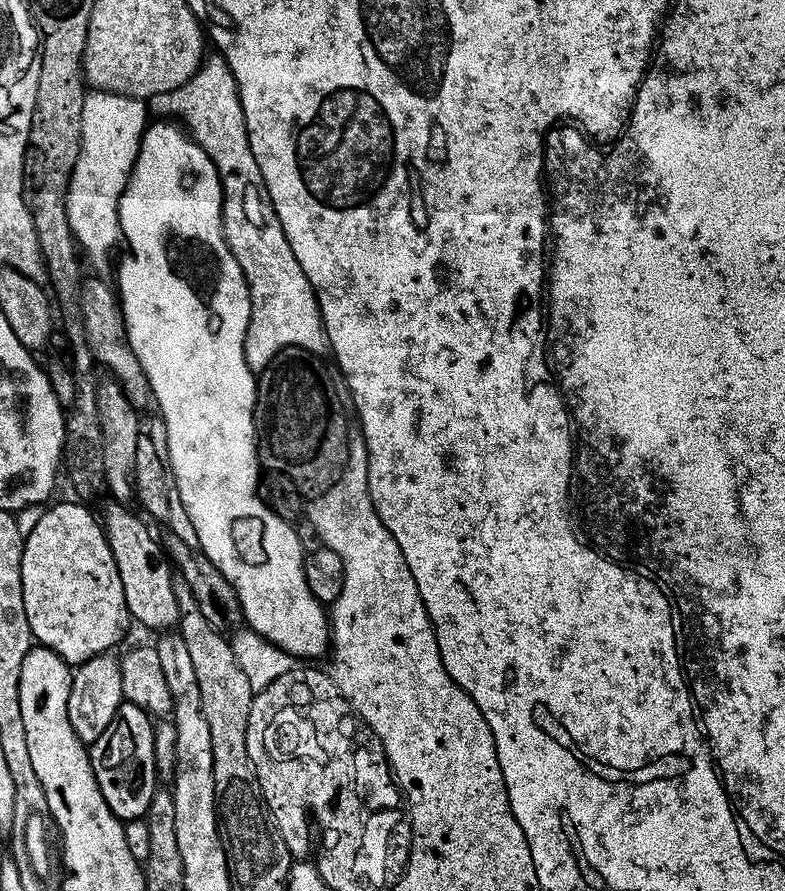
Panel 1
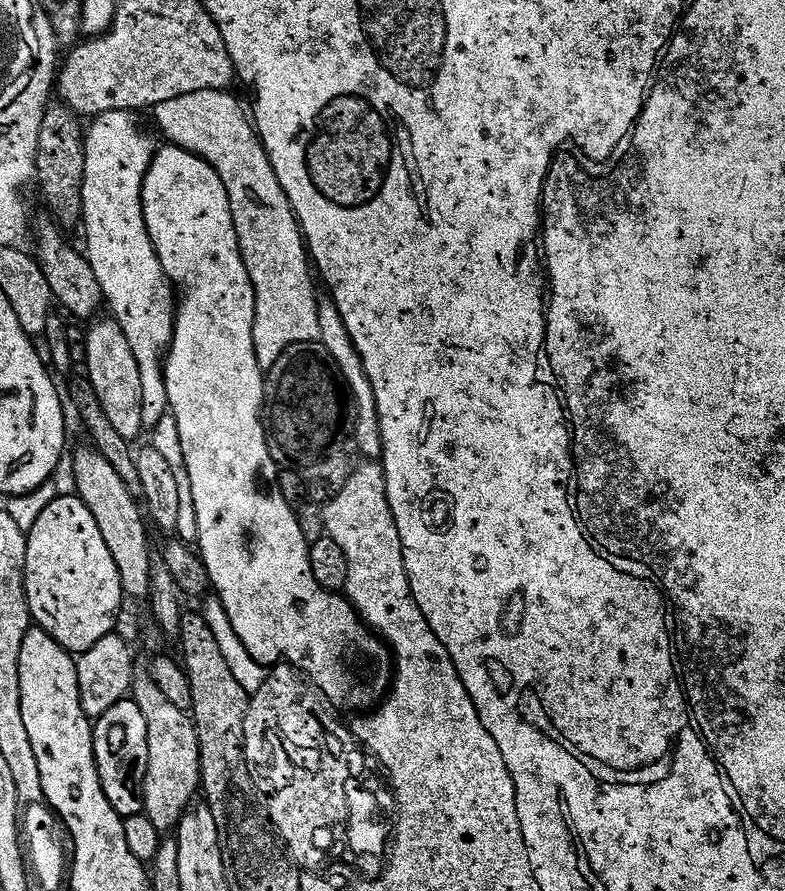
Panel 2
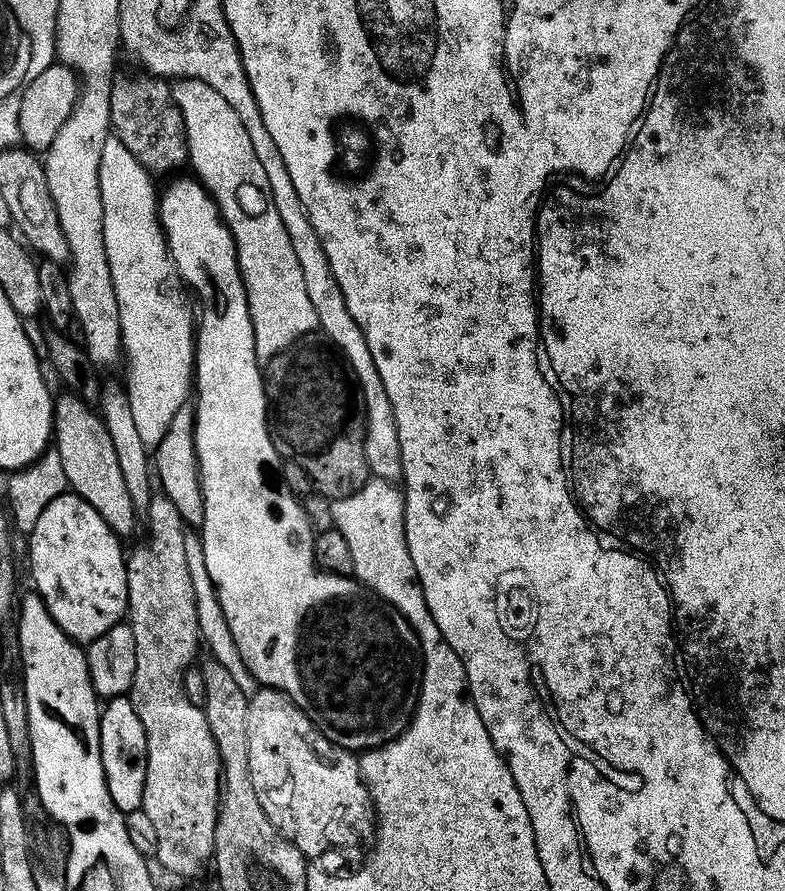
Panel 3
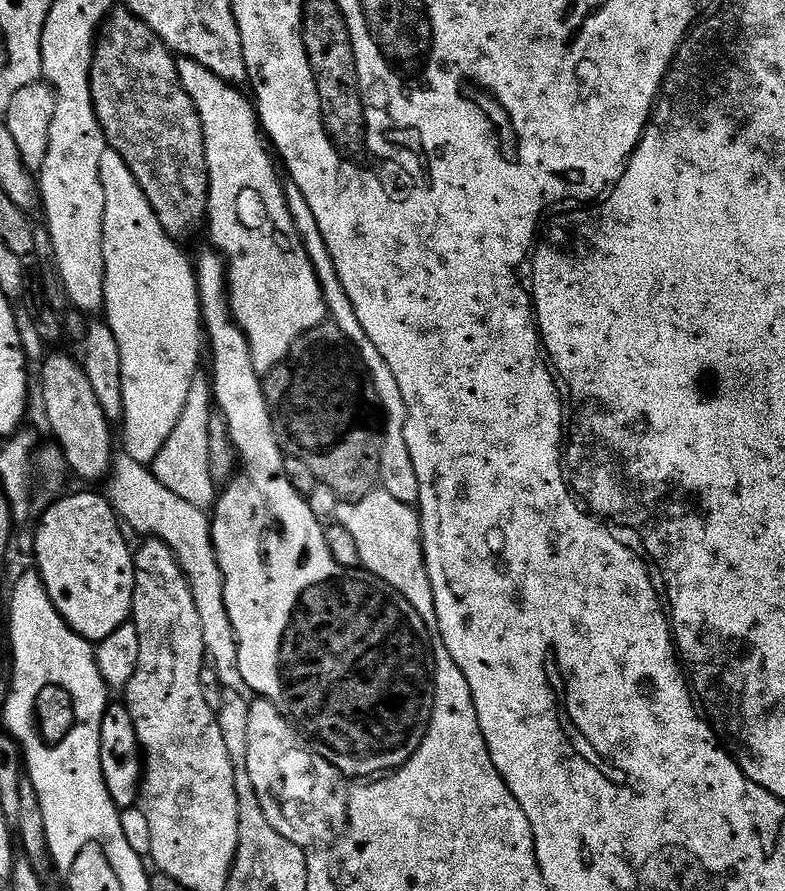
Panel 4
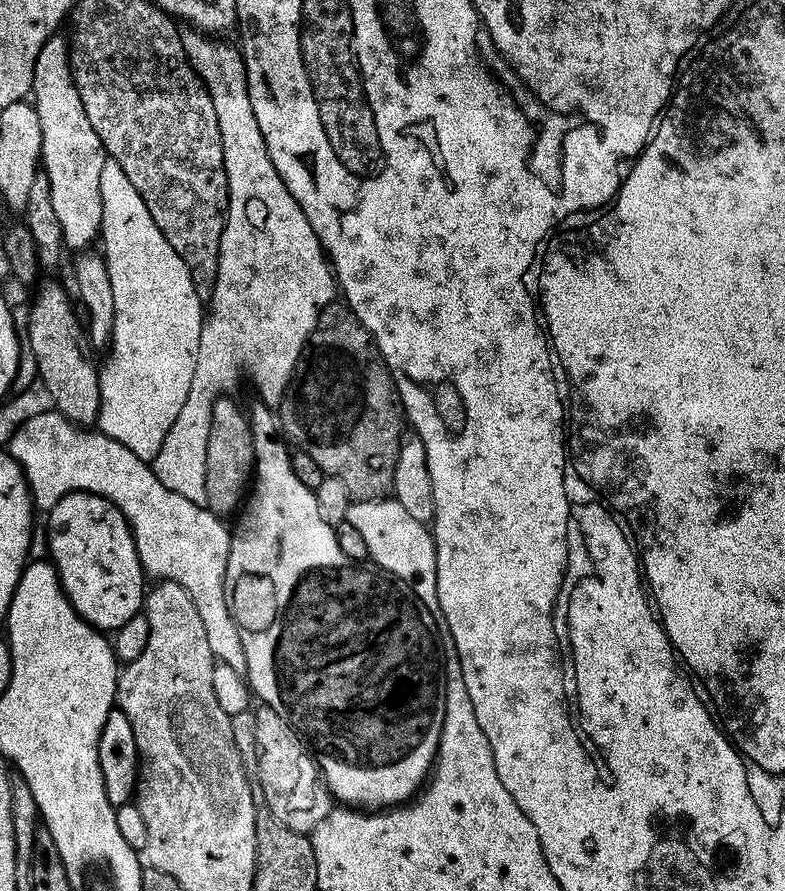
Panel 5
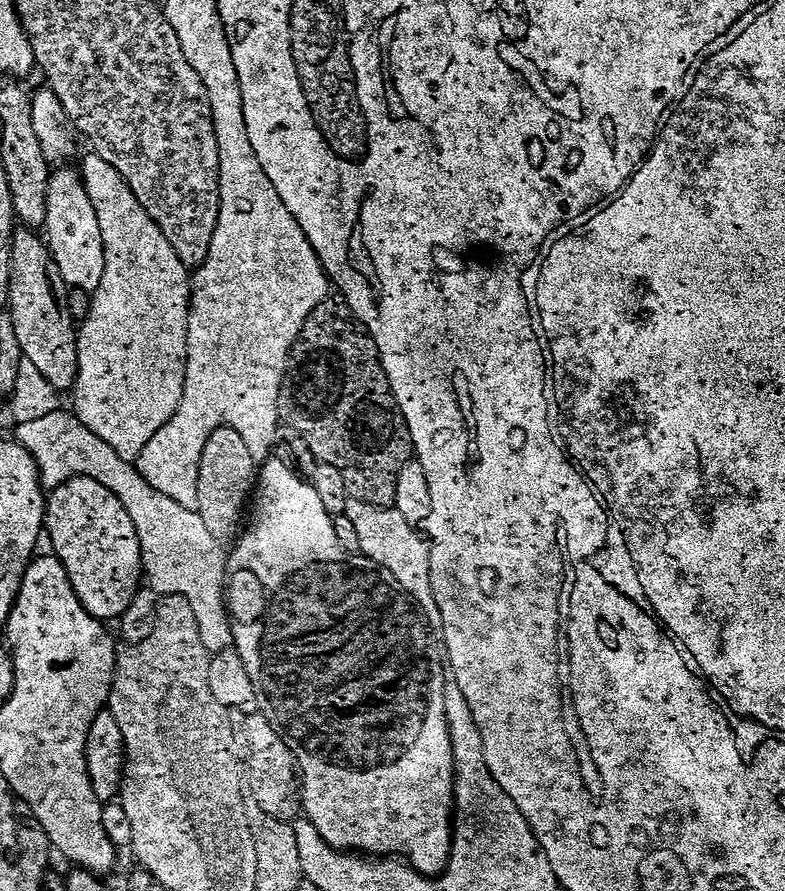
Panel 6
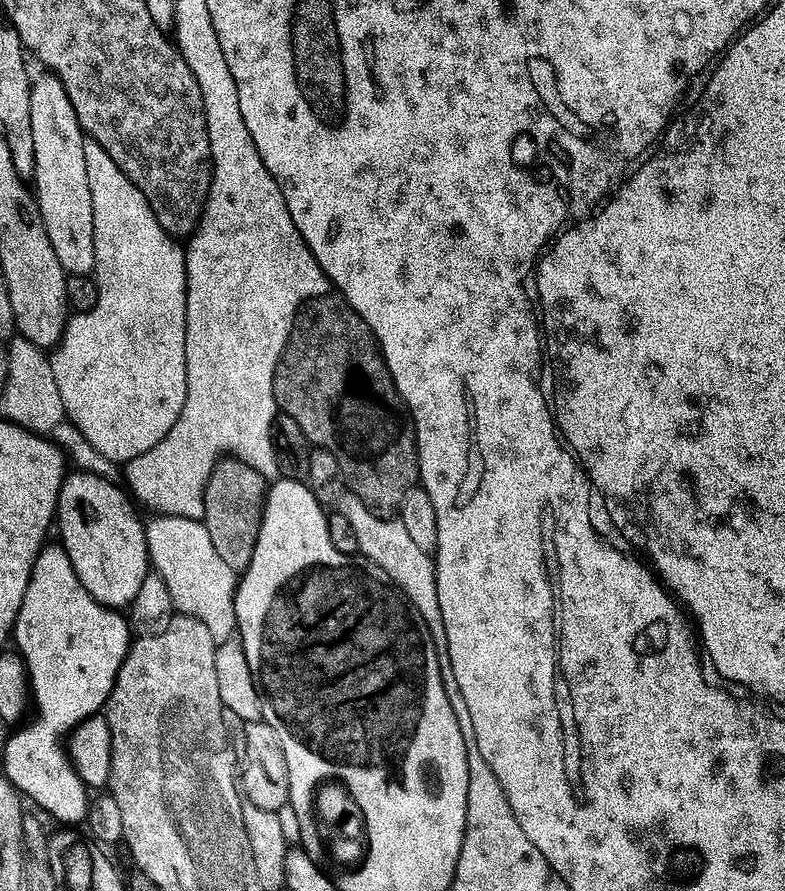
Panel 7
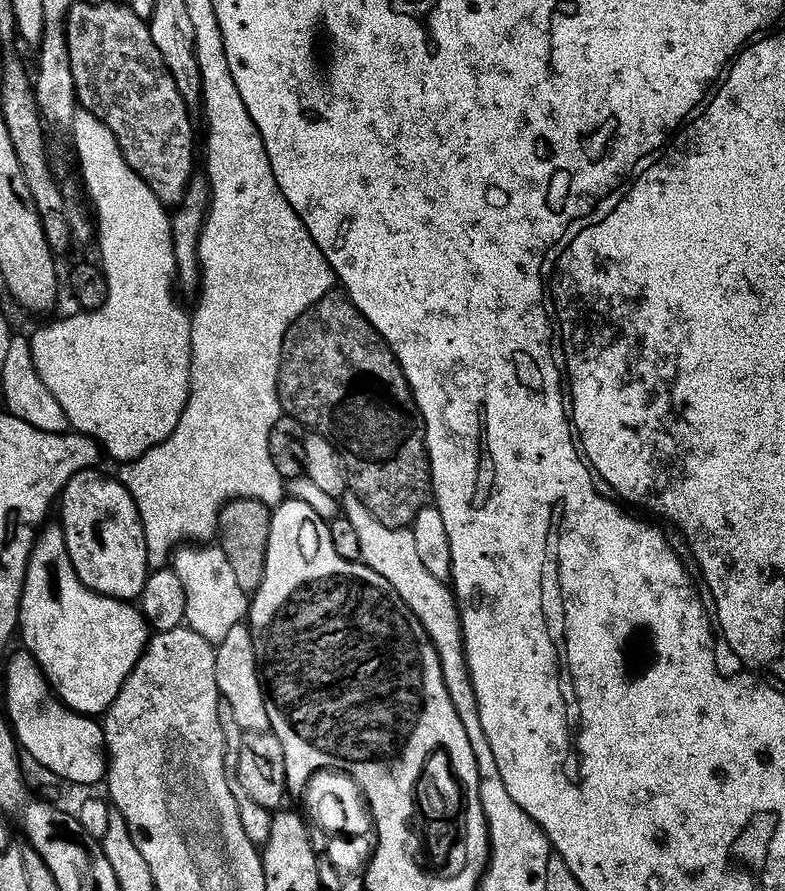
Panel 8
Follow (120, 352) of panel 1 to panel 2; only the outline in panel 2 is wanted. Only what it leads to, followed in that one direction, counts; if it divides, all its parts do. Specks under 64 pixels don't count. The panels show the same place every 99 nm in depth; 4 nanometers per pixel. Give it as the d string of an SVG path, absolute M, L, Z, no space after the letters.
M51 215L31 217L30 236L33 241L36 239L36 248L34 247L36 261L40 264L42 274L46 274L46 282L50 286L55 303L59 307L61 304L69 317L70 315L95 317L99 313L96 311L102 308L98 278L94 278L94 270L90 270L87 255L81 249L79 252L74 245L68 244L63 231L65 232L65 229Z

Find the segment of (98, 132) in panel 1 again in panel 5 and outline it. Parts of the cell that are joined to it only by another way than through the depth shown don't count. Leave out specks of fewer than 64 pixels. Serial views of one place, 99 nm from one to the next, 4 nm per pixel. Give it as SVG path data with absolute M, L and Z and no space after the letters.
M105 159L100 179L102 190L102 222L99 239L104 240L102 255L110 274L110 290L114 290L114 326L107 349L104 368L99 369L100 418L99 431L132 450L138 458L151 462L166 438L186 394L190 394L190 382L194 382L194 366L198 358L200 331L206 315L205 305L194 294L194 282L186 262L178 258L174 246L166 242L162 230L150 218L142 194L134 190L134 182L126 178L126 170L114 159Z

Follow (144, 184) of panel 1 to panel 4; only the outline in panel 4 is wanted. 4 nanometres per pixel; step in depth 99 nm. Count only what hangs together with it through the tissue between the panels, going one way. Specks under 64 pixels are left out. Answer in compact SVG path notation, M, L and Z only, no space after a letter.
M207 250L200 257L195 257L194 271L196 274L196 289L200 295L200 314L202 328L206 333L206 340L212 343L212 376L210 375L210 392L214 397L215 407L223 416L227 428L228 437L235 448L238 457L238 471L219 489L214 507L210 512L211 536L213 549L216 551L218 566L224 576L224 602L226 613L229 614L233 624L233 633L236 636L238 668L246 685L253 688L257 697L269 700L274 707L279 708L293 725L310 741L311 747L316 749L326 762L330 762L348 778L372 778L377 774L391 772L399 764L405 764L418 750L422 738L428 729L430 714L432 713L432 700L436 696L436 690L432 686L432 641L430 629L426 622L422 622L422 614L394 590L382 578L370 574L362 567L347 568L338 562L334 562L334 554L330 554L330 546L326 546L324 537L325 525L310 510L307 499L288 481L284 473L286 457L276 443L276 436L272 432L272 417L268 410L268 404L264 400L262 380L254 370L252 359L248 353L248 340L244 337L242 329L232 319L232 313L228 311L228 293L226 291L226 269L223 259L215 251Z

